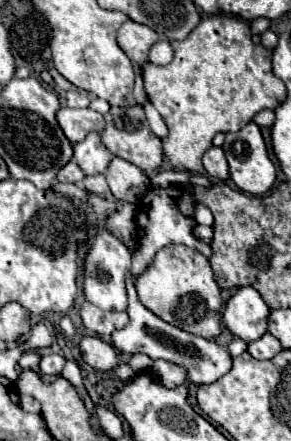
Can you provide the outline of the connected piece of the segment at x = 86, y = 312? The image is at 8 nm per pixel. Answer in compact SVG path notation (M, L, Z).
M85 302L81 306L81 320L87 330L91 330L97 336L107 338L115 330L123 328L129 322L129 316L127 316L127 312L105 312L105 310L93 306L91 302Z

